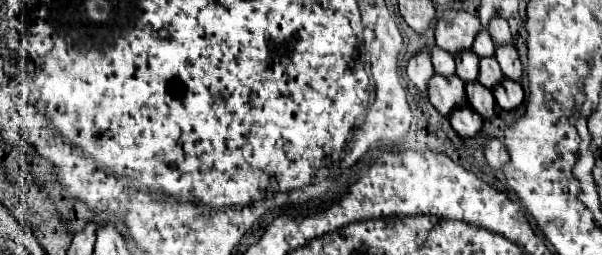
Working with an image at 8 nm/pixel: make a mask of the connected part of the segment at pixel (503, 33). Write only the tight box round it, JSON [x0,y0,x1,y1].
[487,16,511,44]

